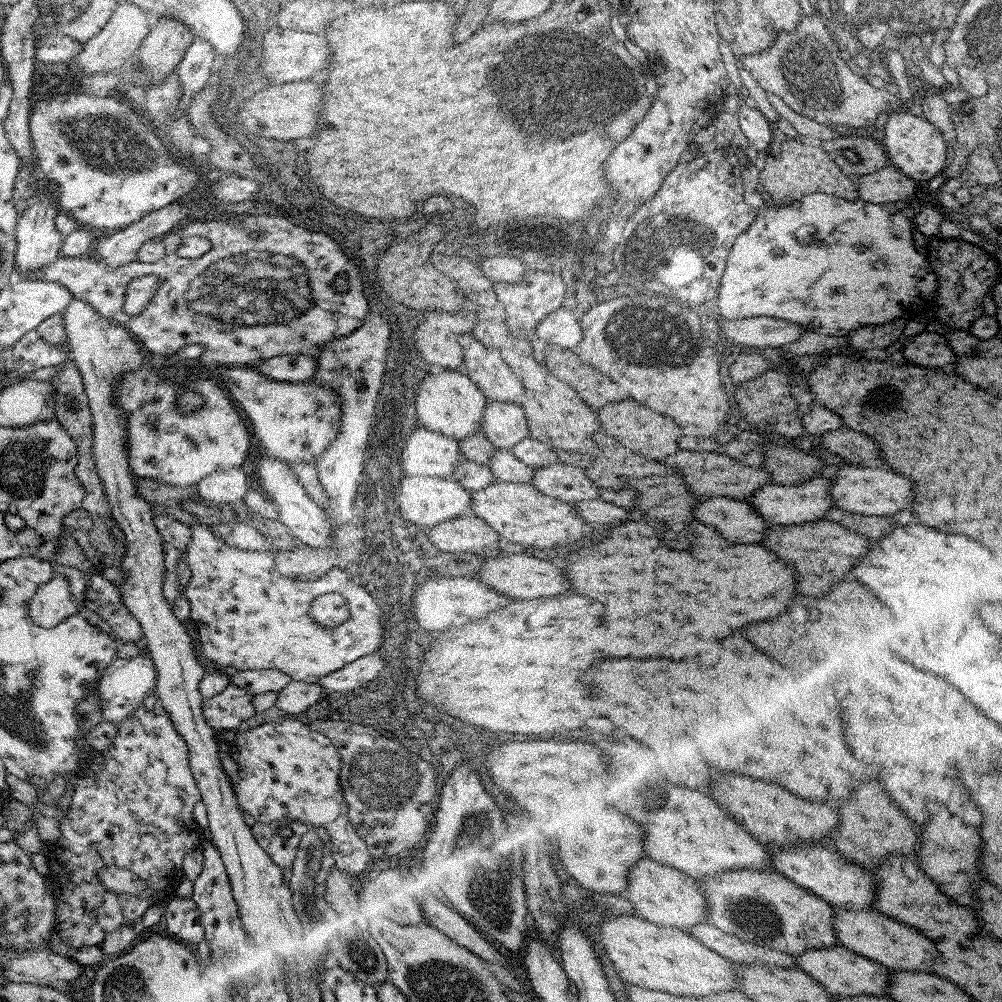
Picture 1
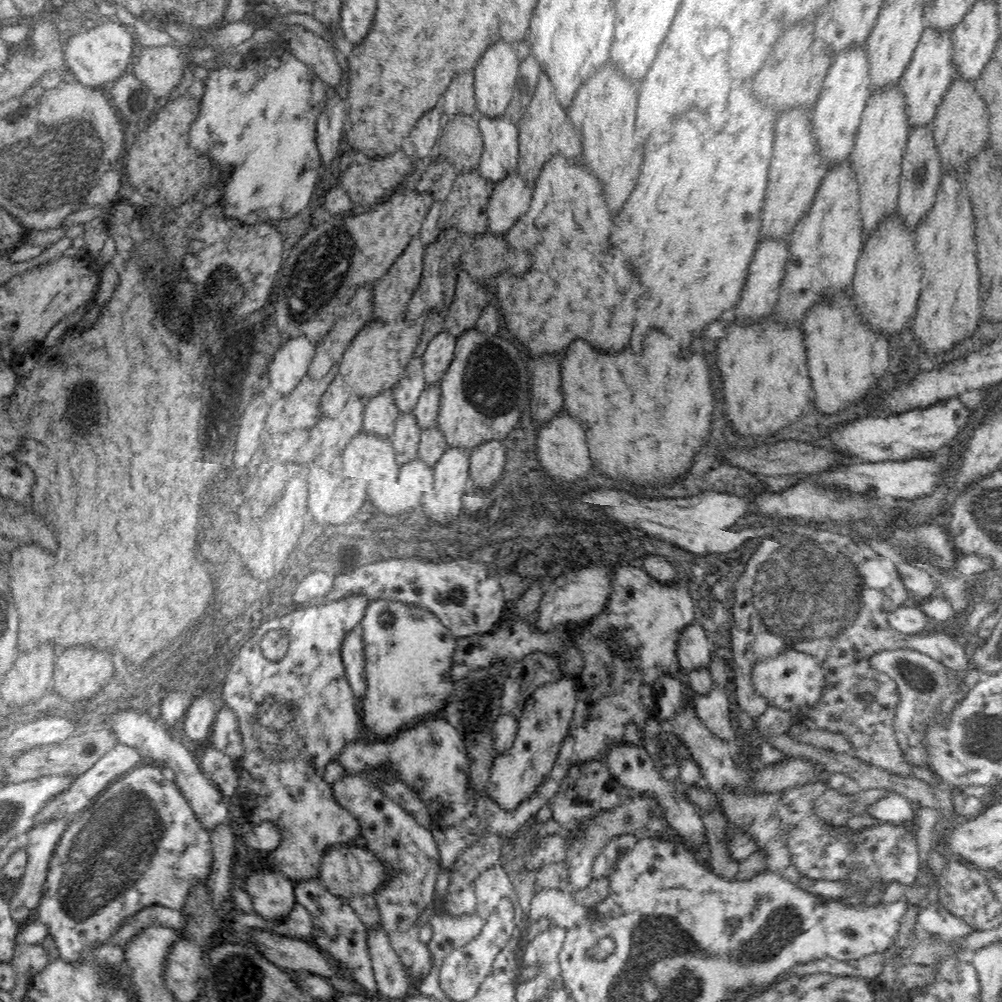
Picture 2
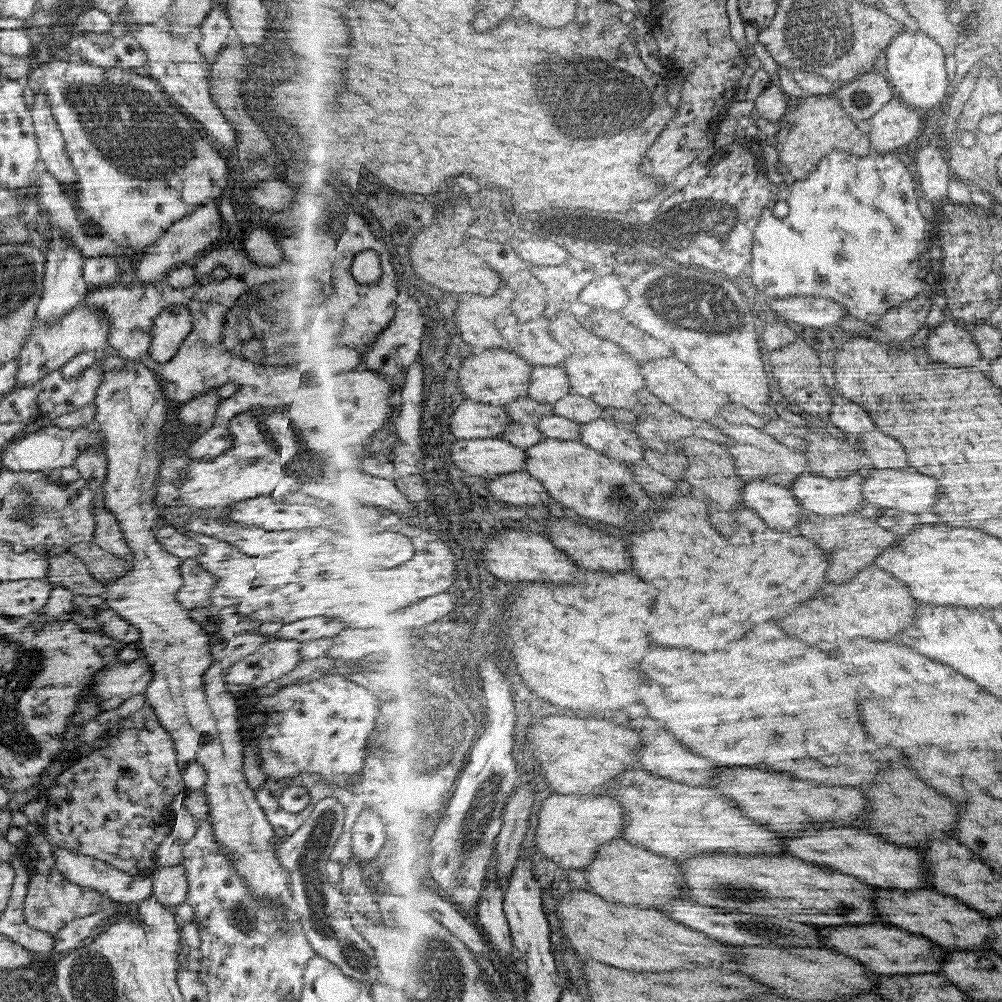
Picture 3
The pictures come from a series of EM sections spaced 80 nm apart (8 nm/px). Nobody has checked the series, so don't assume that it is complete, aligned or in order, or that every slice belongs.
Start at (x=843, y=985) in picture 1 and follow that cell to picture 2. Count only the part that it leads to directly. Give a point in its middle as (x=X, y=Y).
(x=930, y=73)

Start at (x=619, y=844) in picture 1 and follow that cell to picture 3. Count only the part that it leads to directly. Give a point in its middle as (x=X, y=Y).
(x=573, y=828)

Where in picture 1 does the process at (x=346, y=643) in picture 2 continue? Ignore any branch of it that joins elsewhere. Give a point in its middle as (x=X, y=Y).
(x=298, y=368)

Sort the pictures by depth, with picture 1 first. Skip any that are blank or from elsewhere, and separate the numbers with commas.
1, 3, 2

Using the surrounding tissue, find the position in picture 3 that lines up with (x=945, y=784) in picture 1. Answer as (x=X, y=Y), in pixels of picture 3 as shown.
(x=957, y=758)

